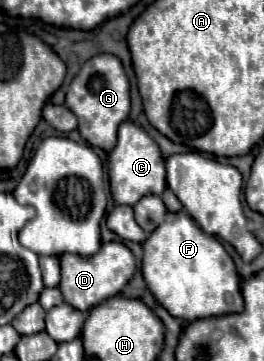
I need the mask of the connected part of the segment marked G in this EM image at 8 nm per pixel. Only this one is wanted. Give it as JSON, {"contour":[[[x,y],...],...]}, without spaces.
{"contour":[[[102,53],[88,59],[66,93],[66,107],[78,117],[80,135],[94,147],[110,151],[116,145],[116,131],[130,113],[130,85],[124,67],[116,55]]]}

